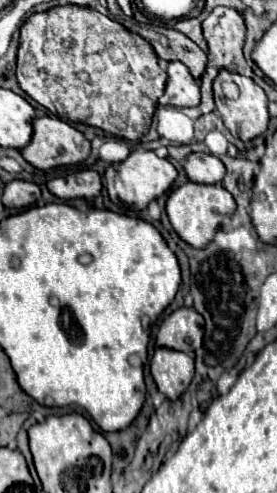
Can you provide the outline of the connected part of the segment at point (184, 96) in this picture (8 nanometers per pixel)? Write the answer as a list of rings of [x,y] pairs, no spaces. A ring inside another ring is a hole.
[[[170,61],[166,73],[168,73],[166,89],[158,103],[170,107],[196,107],[200,103],[200,89],[194,77],[190,75],[188,67],[184,63]]]

